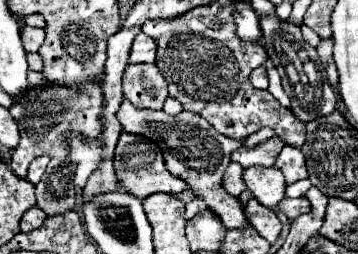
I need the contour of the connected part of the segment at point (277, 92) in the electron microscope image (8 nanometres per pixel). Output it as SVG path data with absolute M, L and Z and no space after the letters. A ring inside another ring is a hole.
M267 57L265 61L265 69L267 69L267 77L269 77L269 93L283 105L289 107L289 97L285 95L285 89L281 87L281 77L277 73L277 67L273 67L273 61Z

